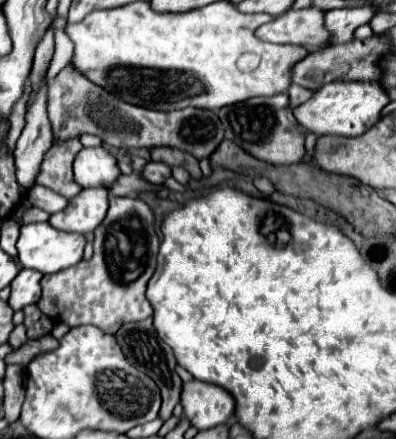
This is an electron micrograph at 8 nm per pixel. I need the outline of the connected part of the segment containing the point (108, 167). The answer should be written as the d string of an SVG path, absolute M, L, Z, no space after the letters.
M83 147L75 157L73 175L81 187L111 187L121 171L105 147Z

